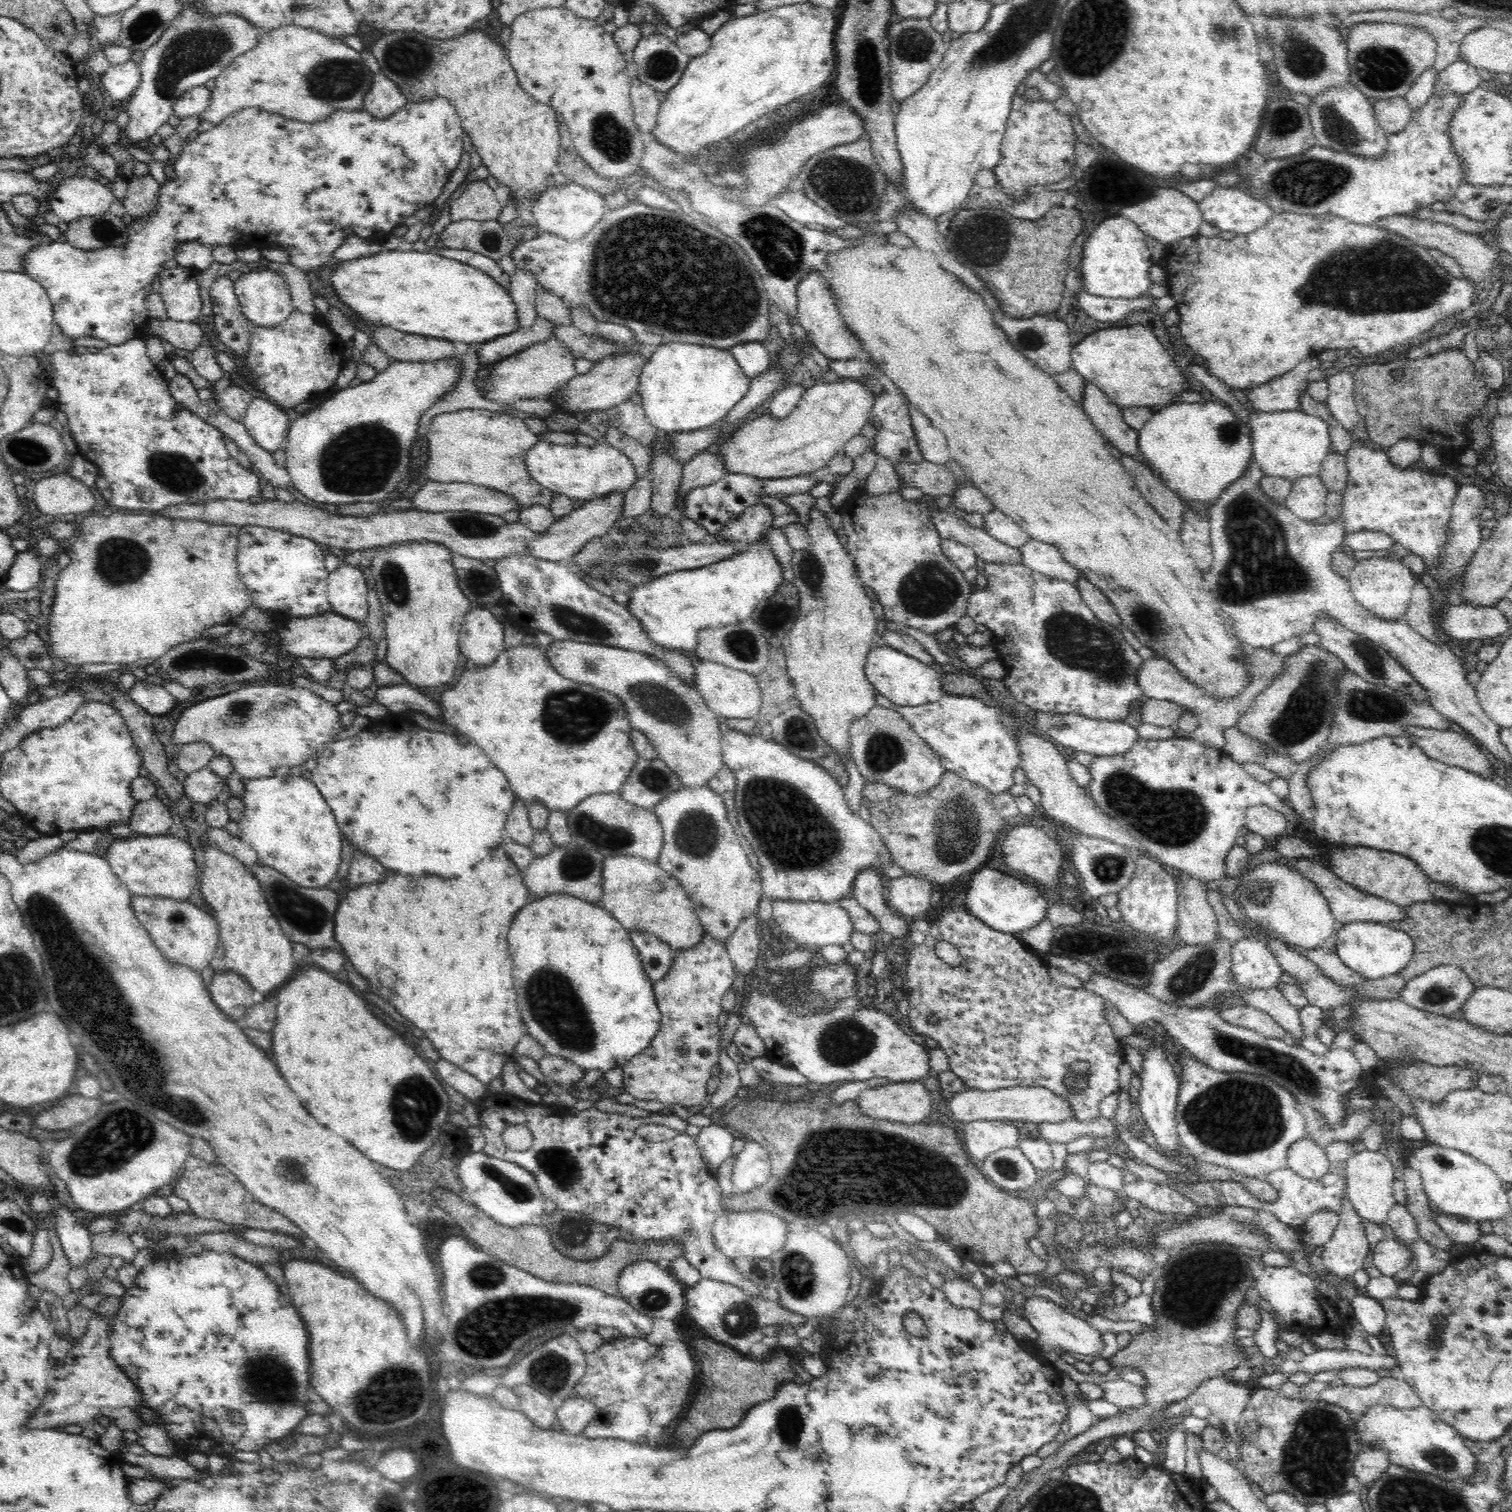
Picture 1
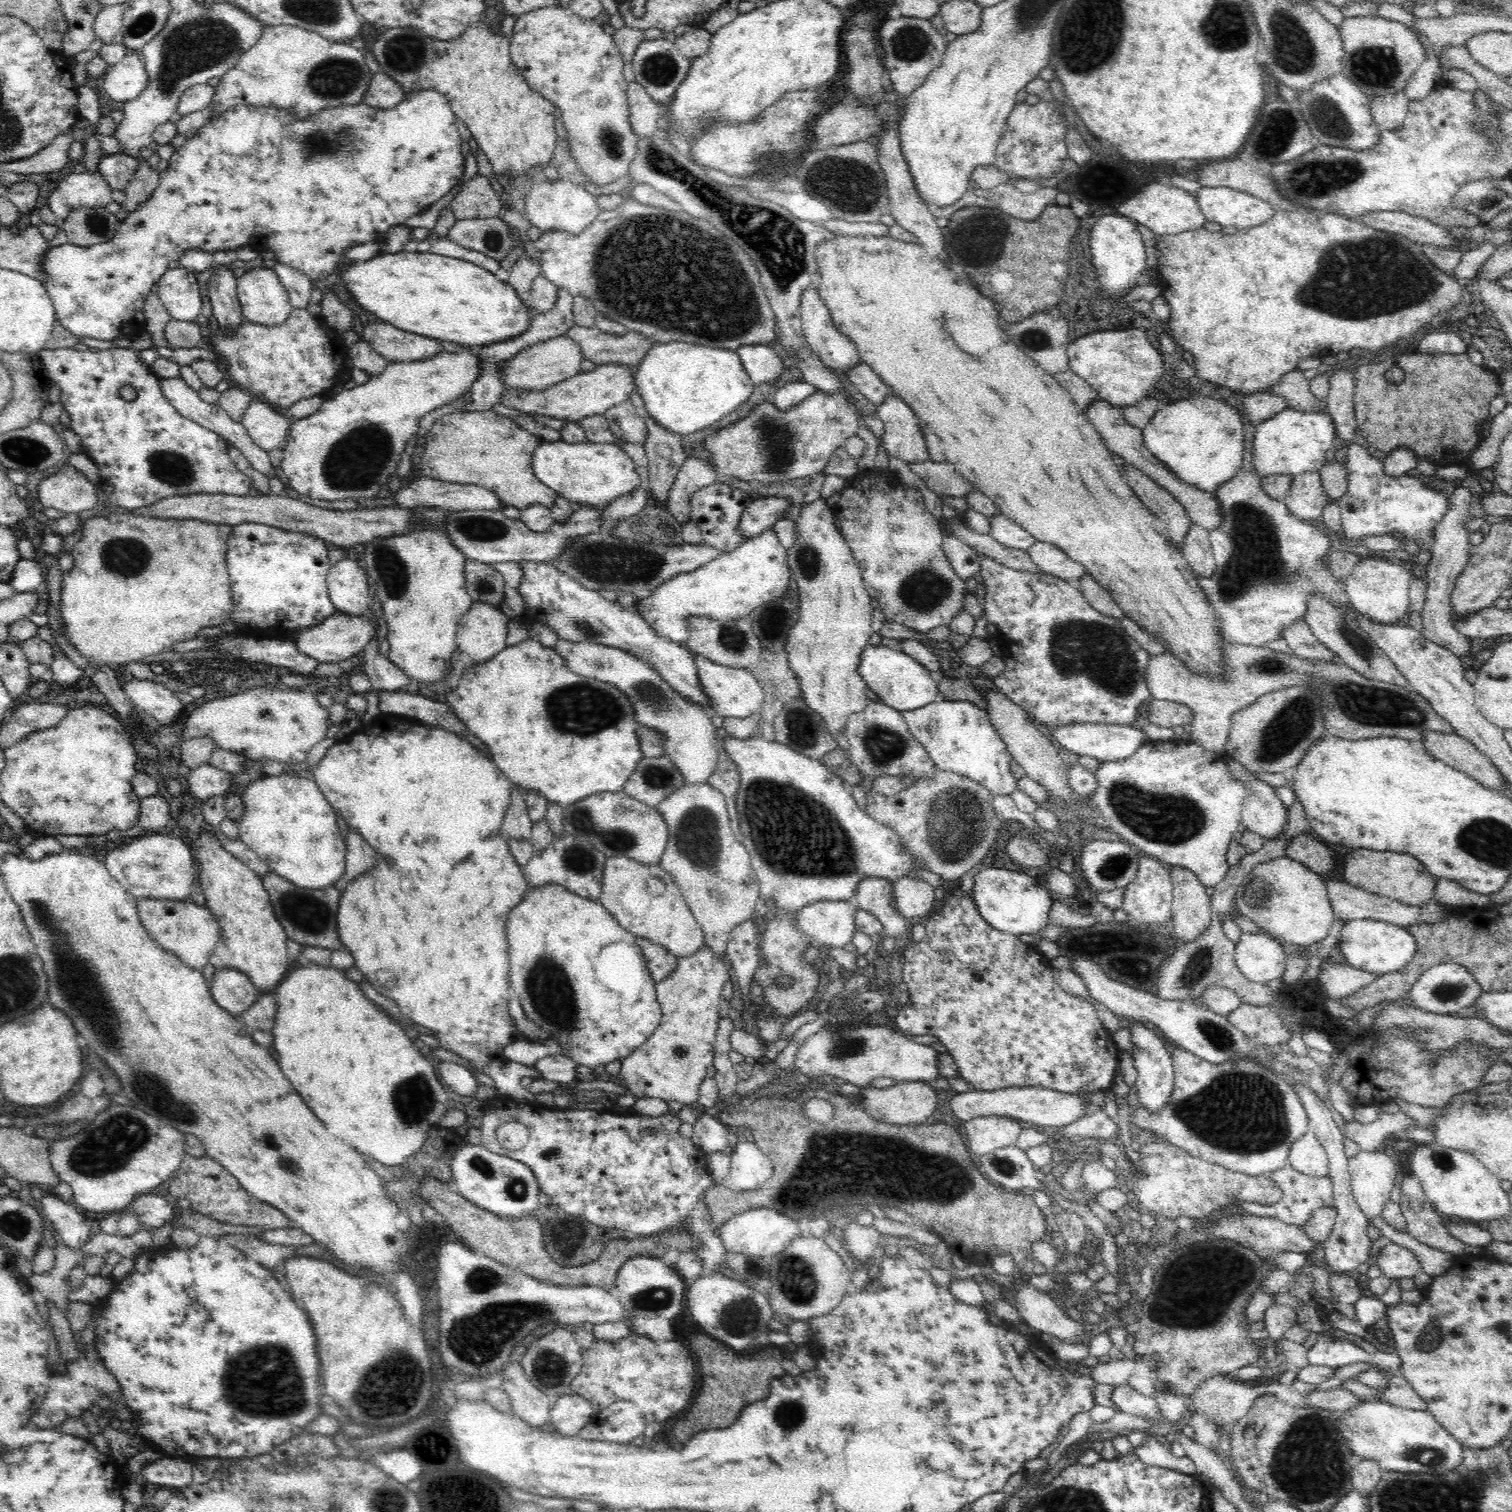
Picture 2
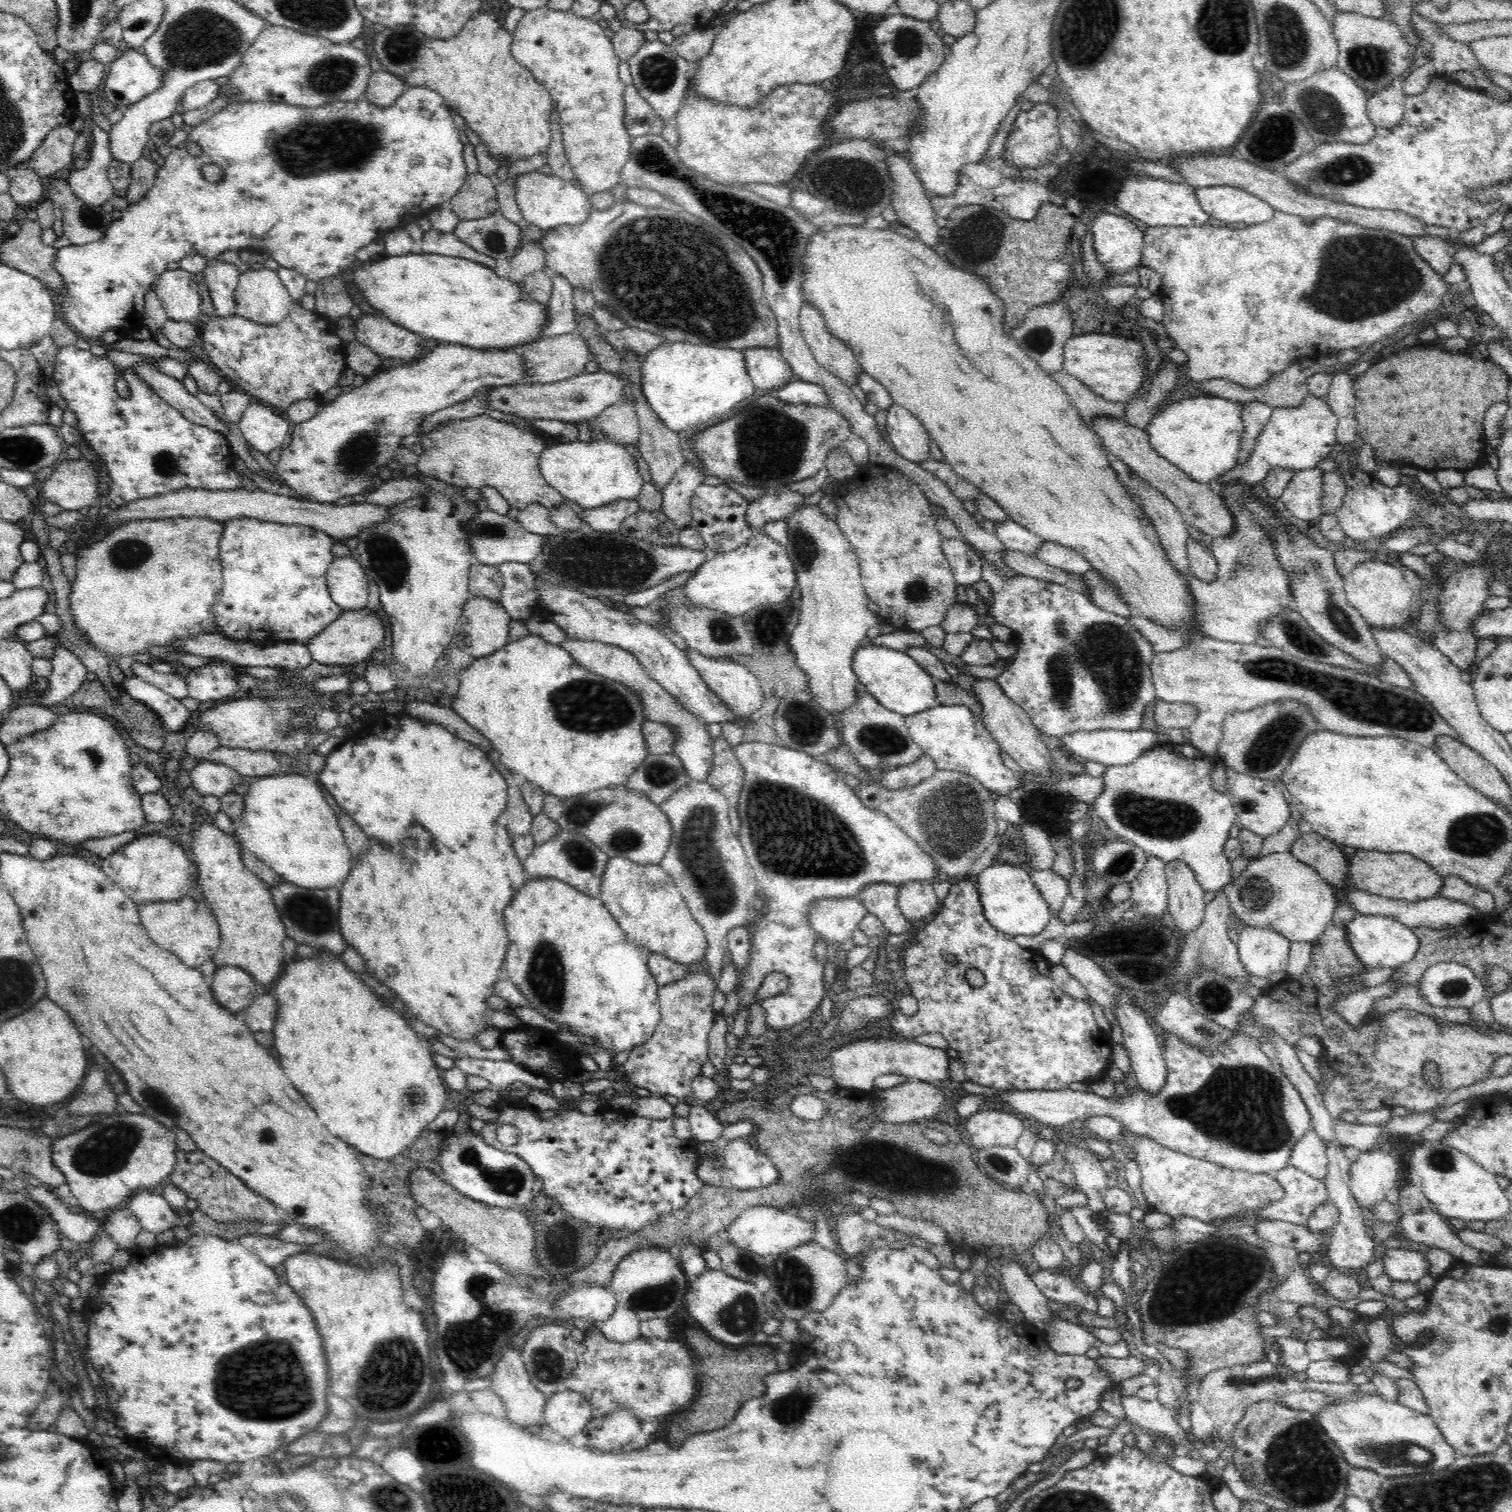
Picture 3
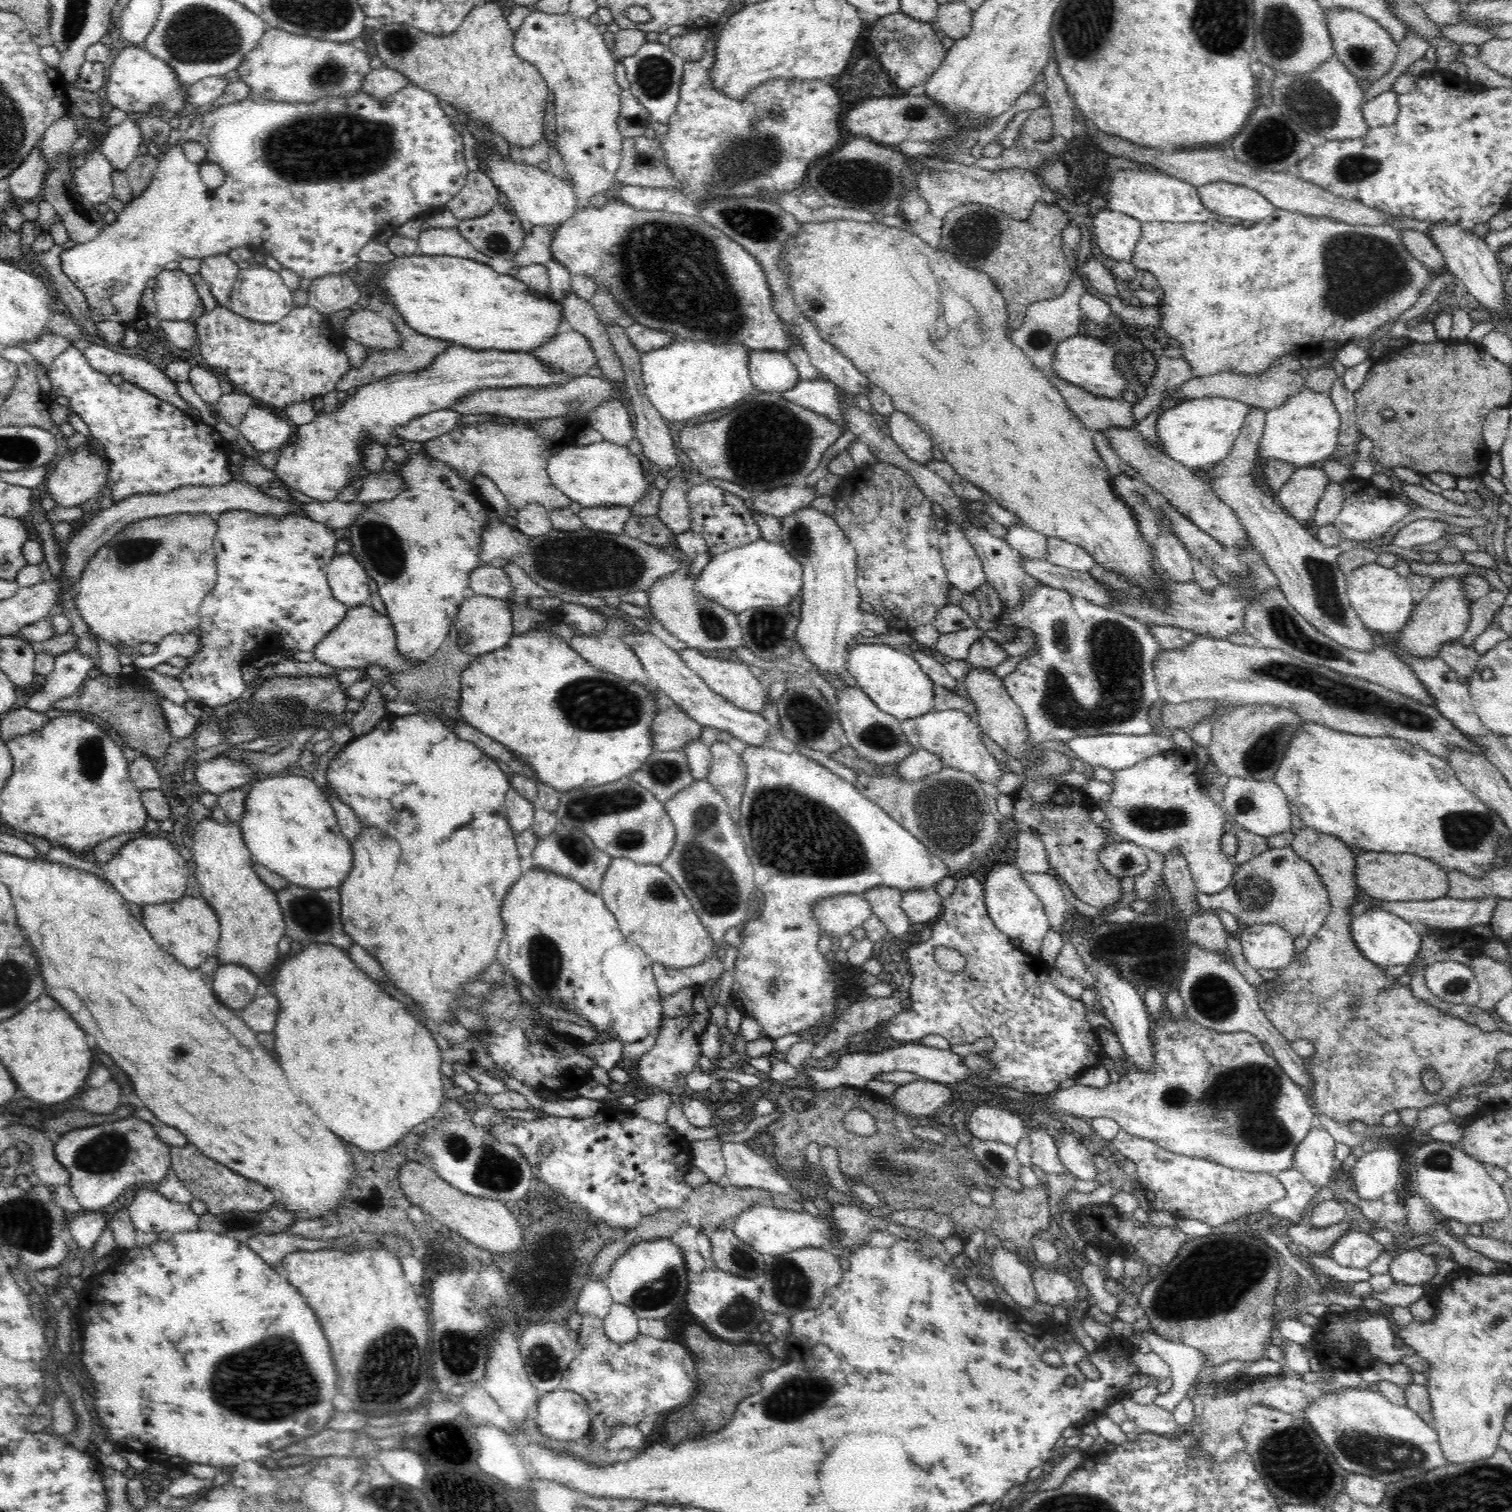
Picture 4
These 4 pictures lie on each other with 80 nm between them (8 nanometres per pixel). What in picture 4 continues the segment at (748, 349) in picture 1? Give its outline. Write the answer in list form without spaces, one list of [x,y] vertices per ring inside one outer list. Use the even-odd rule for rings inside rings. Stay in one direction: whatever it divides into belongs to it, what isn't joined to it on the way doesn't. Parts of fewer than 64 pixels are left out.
[[[750,349],[749,373],[754,386],[762,392],[784,392],[801,379],[797,368],[782,351]]]

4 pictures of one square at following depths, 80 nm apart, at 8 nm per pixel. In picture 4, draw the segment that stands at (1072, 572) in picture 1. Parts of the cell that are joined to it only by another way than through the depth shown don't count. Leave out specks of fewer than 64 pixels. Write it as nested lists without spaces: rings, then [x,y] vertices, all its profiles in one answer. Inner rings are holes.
[[[1052,536],[1048,538],[1047,546],[1047,562],[1055,566],[1076,570],[1078,572],[1089,572],[1096,565],[1094,557],[1088,555],[1088,551],[1084,551],[1082,546],[1070,544],[1070,542]]]

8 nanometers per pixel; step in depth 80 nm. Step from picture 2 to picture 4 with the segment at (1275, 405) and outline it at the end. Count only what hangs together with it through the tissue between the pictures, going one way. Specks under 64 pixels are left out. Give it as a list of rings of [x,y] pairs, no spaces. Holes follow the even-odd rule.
[[[1251,407],[1250,414],[1244,419],[1243,431],[1237,437],[1230,455],[1214,464],[1210,470],[1203,473],[1206,482],[1215,491],[1216,496],[1224,501],[1239,516],[1249,539],[1263,554],[1268,567],[1280,581],[1280,589],[1288,602],[1299,612],[1316,630],[1331,638],[1350,650],[1372,652],[1374,640],[1368,627],[1362,623],[1358,613],[1354,611],[1347,596],[1346,575],[1337,566],[1340,554],[1350,550],[1380,550],[1381,553],[1392,553],[1404,560],[1418,561],[1426,564],[1442,562],[1438,552],[1416,552],[1402,549],[1394,544],[1377,549],[1371,542],[1348,540],[1345,538],[1338,546],[1327,547],[1316,539],[1310,527],[1306,527],[1287,514],[1284,508],[1274,503],[1273,498],[1267,496],[1252,477],[1255,466],[1259,441],[1265,430],[1266,409]]]

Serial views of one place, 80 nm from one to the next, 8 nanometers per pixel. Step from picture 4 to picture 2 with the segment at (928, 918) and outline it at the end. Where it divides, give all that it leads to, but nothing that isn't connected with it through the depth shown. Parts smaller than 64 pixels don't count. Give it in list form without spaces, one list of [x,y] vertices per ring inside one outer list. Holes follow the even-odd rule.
[[[900,877],[893,883],[893,906],[907,918],[926,916],[934,906],[935,892],[930,883],[920,878]]]

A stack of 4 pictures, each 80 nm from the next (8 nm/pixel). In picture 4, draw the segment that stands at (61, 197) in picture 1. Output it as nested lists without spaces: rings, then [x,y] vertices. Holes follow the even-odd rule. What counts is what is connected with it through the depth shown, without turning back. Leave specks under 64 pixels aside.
[[[102,149],[92,150],[83,164],[74,168],[73,183],[78,194],[94,204],[110,200],[114,197],[112,171],[112,165],[106,160]]]

